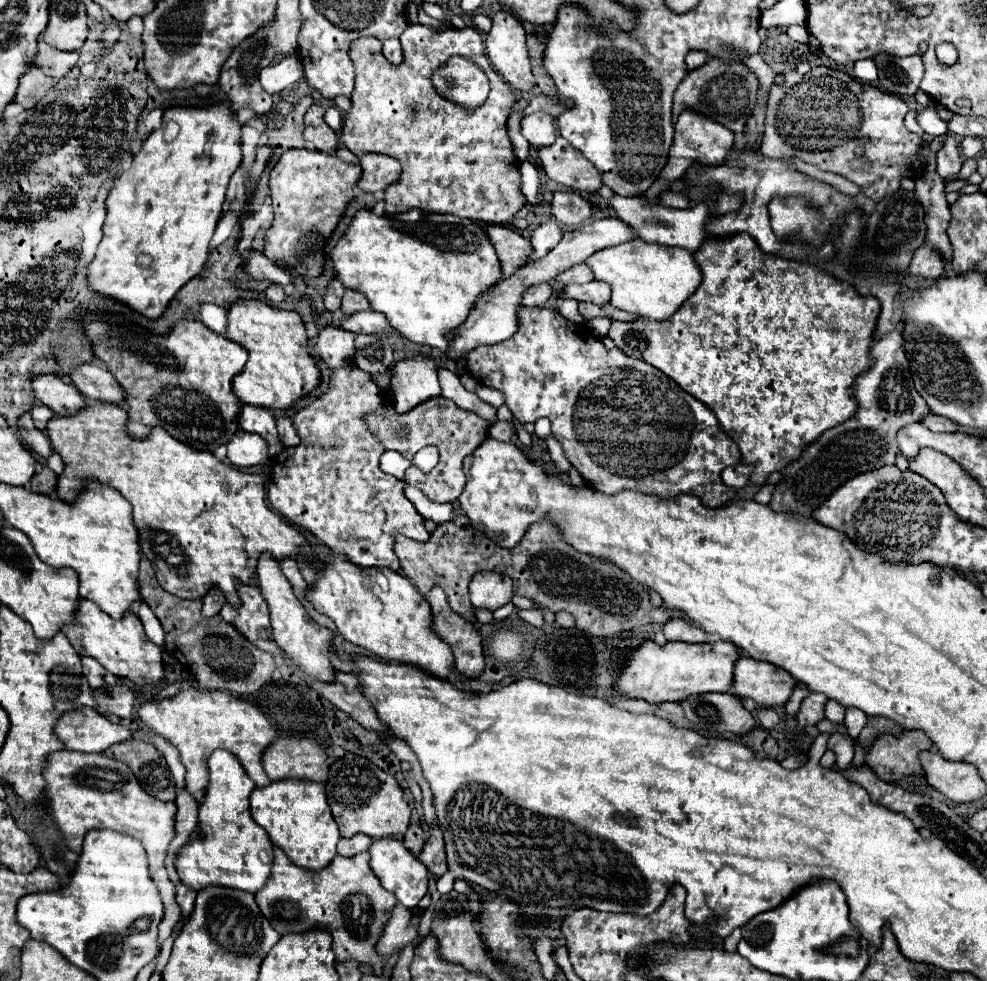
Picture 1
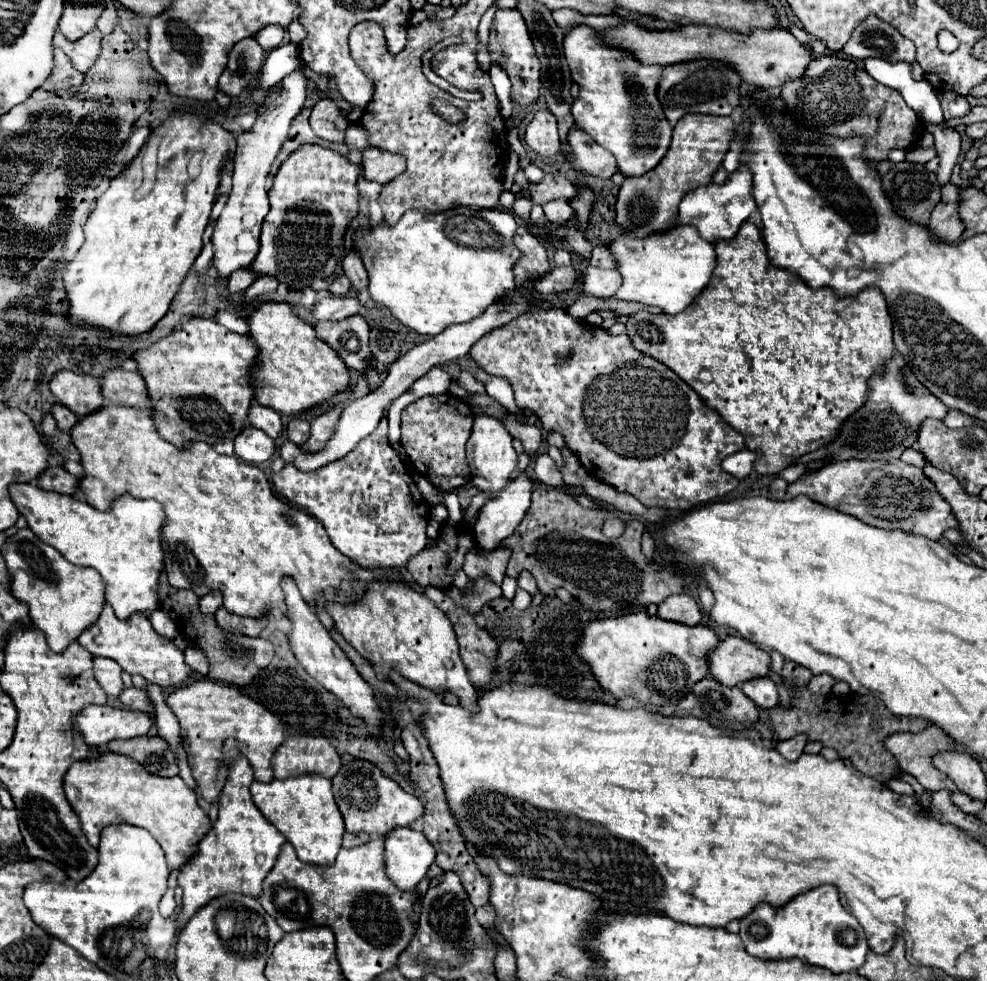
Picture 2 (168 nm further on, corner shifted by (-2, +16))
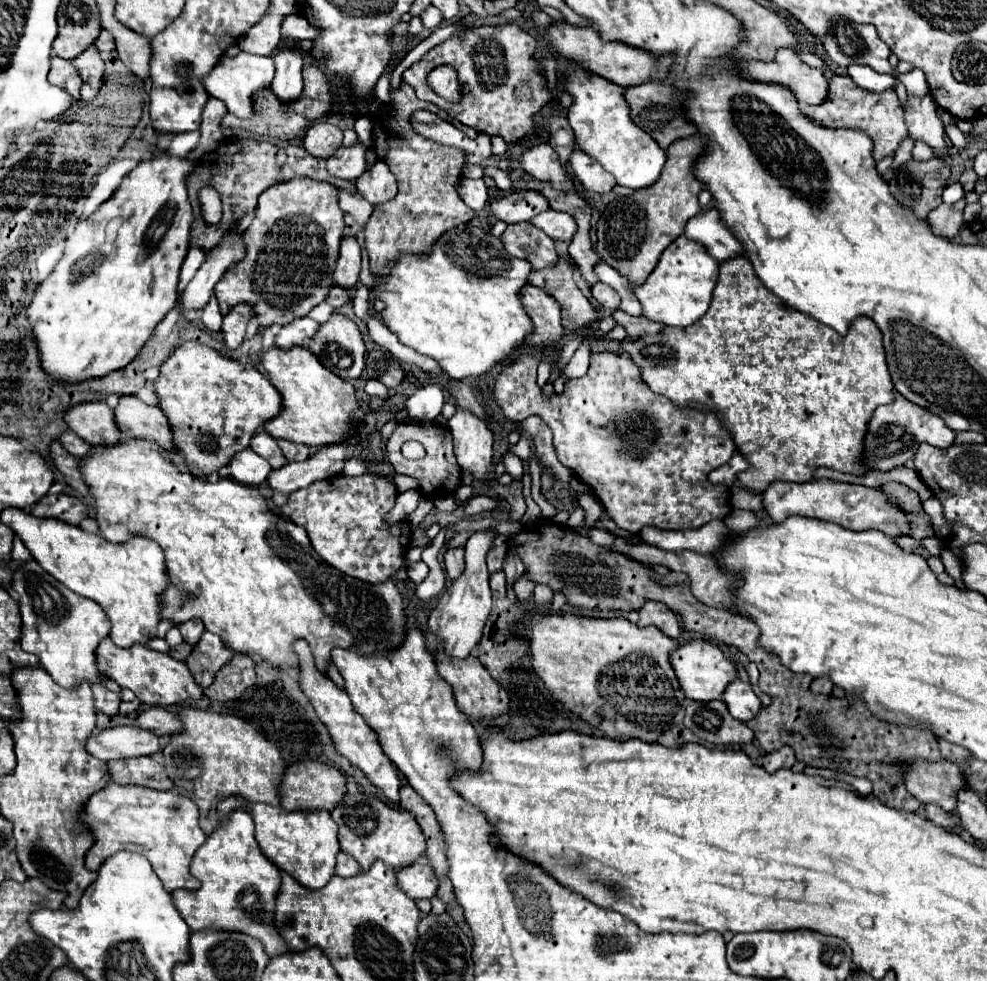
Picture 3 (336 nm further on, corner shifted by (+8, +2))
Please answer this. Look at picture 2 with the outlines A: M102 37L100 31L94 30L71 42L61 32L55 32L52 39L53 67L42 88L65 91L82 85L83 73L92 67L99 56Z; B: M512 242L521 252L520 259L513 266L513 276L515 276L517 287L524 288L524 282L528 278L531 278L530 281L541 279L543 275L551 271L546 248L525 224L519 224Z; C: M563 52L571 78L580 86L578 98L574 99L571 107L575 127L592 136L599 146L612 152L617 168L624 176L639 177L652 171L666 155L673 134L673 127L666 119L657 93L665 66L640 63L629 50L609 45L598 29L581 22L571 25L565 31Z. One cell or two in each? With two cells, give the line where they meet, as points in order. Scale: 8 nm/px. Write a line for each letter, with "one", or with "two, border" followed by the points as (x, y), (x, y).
A: two, border (54, 48), (58, 48), (82, 73)
B: one
C: one

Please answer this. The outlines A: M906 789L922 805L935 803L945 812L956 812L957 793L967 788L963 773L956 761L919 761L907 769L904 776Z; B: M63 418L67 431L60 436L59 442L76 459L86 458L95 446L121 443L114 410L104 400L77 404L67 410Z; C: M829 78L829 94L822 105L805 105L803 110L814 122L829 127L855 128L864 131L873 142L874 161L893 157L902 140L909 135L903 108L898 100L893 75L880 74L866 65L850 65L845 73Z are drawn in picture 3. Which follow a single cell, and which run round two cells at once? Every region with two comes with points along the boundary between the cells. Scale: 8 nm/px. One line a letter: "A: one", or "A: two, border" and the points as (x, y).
A: one
B: two, border (67, 429), (71, 429), (92, 447)
C: two, border (845, 72), (863, 89), (875, 92), (880, 92), (886, 88), (893, 89)

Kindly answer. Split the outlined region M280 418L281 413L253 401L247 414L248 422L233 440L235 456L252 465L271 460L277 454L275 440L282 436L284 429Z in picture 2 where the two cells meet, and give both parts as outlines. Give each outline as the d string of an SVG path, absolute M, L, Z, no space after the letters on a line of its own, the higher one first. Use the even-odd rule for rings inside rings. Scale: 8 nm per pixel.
M255 401L251 403L247 414L248 423L255 428L264 430L273 440L282 436L284 428L280 418L282 418L281 413L273 410L273 408L268 408L268 406L257 404Z
M248 422L233 441L235 456L248 464L264 464L277 454L275 440L261 428L255 428Z

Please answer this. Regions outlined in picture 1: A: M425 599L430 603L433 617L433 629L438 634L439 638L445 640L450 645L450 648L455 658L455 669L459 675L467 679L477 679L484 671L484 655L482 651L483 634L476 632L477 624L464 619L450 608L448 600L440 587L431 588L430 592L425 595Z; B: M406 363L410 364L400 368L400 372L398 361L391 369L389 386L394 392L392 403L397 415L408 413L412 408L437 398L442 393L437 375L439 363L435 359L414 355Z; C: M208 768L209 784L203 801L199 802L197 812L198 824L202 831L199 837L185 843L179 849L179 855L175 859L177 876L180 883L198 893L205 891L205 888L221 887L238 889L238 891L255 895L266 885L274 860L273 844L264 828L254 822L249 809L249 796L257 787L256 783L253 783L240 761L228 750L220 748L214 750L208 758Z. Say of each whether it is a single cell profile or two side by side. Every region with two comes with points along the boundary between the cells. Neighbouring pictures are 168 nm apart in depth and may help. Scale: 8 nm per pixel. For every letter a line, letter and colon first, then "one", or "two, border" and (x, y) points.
A: one
B: one
C: one

